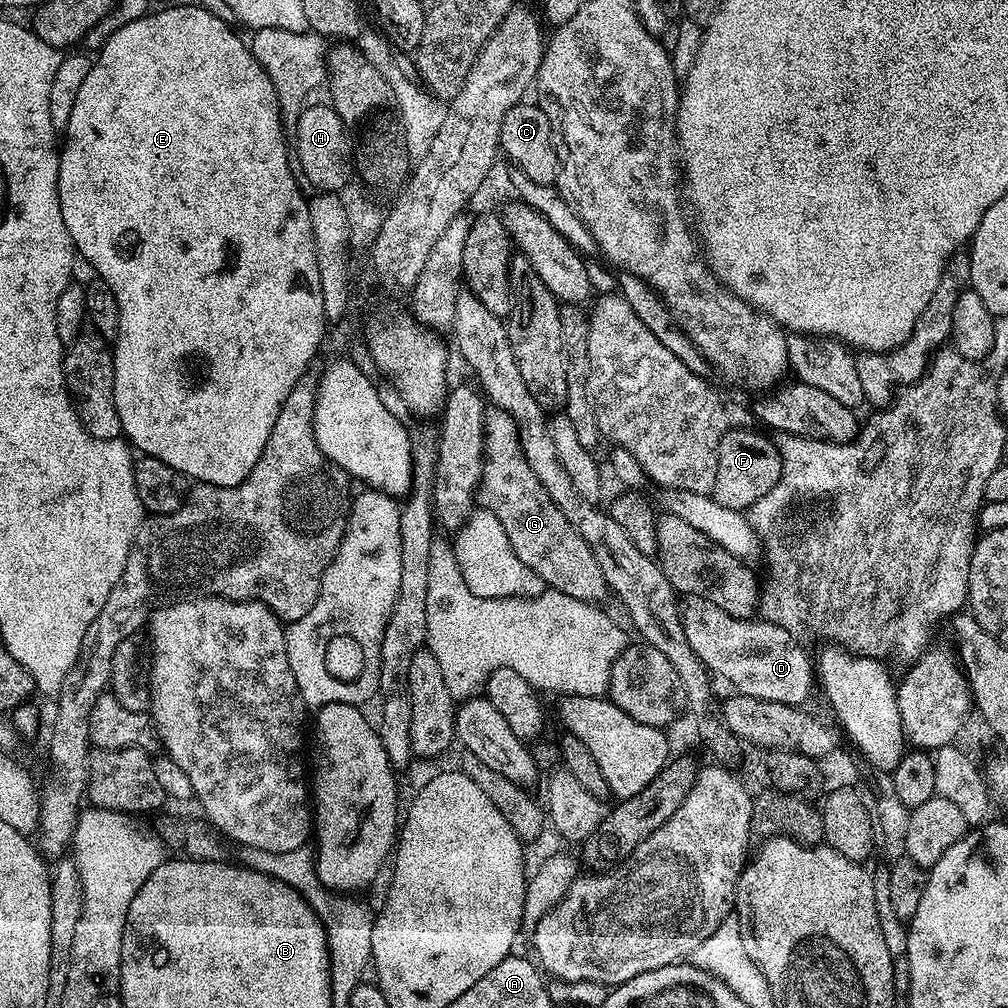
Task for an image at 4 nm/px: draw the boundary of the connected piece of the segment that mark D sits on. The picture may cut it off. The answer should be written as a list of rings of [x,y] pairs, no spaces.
[[[692,598],[687,603],[682,608],[686,642],[690,642],[690,650],[698,654],[710,673],[729,680],[741,696],[793,706],[805,703],[812,684],[814,688],[814,664],[789,629],[763,618],[734,618],[705,600]]]

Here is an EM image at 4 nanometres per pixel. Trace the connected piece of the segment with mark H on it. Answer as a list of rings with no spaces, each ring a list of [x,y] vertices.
[[[309,103],[301,110],[294,149],[310,182],[314,182],[317,193],[339,193],[339,188],[347,186],[348,175],[353,175],[354,151],[352,152],[352,140],[348,136],[351,136],[350,129],[342,122],[342,118],[331,103]]]

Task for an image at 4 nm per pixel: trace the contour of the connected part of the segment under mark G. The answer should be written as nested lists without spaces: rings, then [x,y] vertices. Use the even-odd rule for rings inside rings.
[[[489,407],[484,414],[484,465],[478,504],[502,522],[514,554],[518,554],[551,591],[570,594],[570,598],[594,605],[609,599],[610,589],[598,566],[598,558],[594,558],[588,543],[570,526],[566,514],[558,510],[534,470],[530,470],[520,448],[520,428],[501,408]]]

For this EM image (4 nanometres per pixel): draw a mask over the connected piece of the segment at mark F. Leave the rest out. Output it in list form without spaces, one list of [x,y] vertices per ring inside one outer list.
[[[748,426],[732,428],[724,433],[718,446],[718,474],[714,474],[714,486],[710,495],[718,502],[718,506],[726,506],[735,512],[744,512],[751,508],[754,502],[758,502],[758,498],[770,494],[770,490],[774,490],[774,482],[778,482],[780,477],[780,452],[775,443],[771,439],[767,440],[763,431],[760,433],[751,432],[752,430]]]

